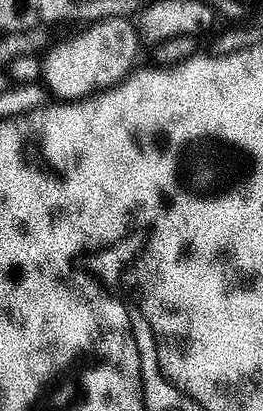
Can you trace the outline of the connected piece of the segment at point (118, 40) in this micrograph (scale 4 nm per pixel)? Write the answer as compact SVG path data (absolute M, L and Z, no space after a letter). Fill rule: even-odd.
M130 18L93 23L84 35L75 35L50 48L41 59L41 83L56 100L78 101L118 87L136 70L141 40Z

